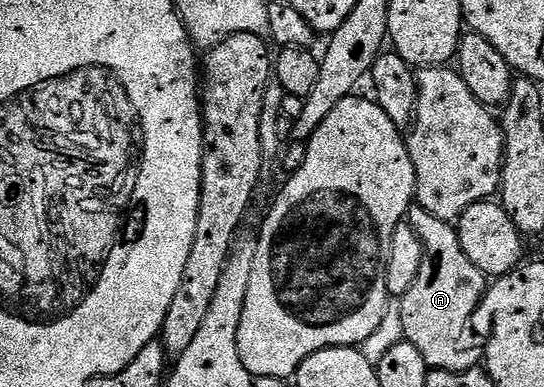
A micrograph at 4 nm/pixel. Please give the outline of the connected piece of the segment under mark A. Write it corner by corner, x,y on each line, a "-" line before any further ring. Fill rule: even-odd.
412,206
407,212
406,222
417,233
417,237
423,242
423,260
421,269
417,273
417,281
409,285
409,289
398,300
401,305
401,325
403,326
403,338
413,345
413,349
421,352
425,357
428,368
436,371
470,371
480,362
481,351
475,347
462,347
463,334
471,323
471,318
476,318
479,310
479,302
489,286
488,276
483,275
475,268
473,261
465,257
465,249
461,249
458,230
451,223
441,221
441,217
433,217
421,206

